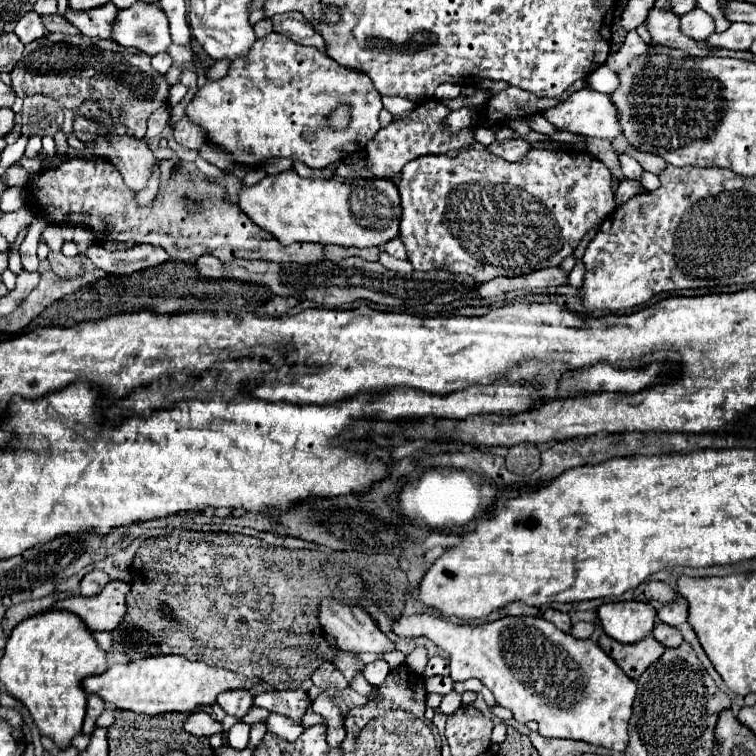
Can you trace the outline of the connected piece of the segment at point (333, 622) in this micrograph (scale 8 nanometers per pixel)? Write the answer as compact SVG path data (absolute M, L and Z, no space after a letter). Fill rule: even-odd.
M332 597L324 599L320 603L320 625L324 627L326 633L334 635L334 639L338 641L338 647L342 651L350 651L350 653L370 651L370 653L382 655L384 651L392 651L394 649L394 643L378 629L374 619L362 607L358 607L358 605L348 605L348 603L336 601Z

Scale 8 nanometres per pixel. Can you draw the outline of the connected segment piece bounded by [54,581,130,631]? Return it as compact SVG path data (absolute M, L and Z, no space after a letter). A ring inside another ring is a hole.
M110 581L102 593L94 597L72 597L56 603L56 609L66 609L76 613L90 631L114 631L126 615L126 595L130 593L130 583Z

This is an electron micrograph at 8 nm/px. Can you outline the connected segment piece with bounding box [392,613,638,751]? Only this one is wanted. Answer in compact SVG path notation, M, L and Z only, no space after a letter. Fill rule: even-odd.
M420 613L410 617L398 617L392 621L392 631L398 637L428 637L446 655L450 655L450 677L454 681L466 681L476 677L488 687L498 705L510 709L518 723L536 721L542 737L560 737L586 741L610 751L624 751L628 745L628 721L632 717L632 701L636 697L636 683L622 673L622 669L590 639L578 641L542 617L502 617L482 625L456 625L432 613ZM568 685L584 685L578 693L578 701L568 705Z

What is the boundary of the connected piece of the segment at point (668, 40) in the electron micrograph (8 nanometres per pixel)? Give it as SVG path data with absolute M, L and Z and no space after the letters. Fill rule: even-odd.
M654 7L650 11L648 19L646 19L652 41L658 43L658 45L688 51L690 57L708 57L708 55L712 55L714 47L710 47L706 41L696 41L696 39L690 39L688 35L682 35L678 19L680 19L678 15Z

